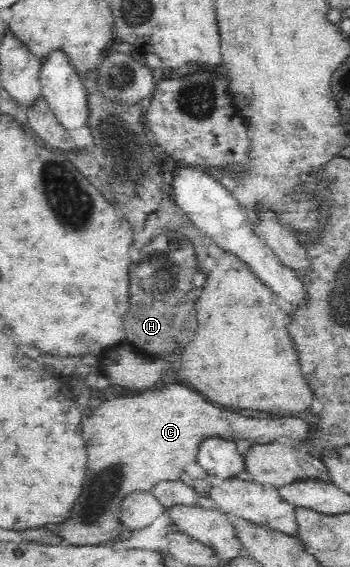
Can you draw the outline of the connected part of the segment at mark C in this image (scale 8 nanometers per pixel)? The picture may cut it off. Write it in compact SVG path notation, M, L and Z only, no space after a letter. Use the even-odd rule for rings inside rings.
M166 383L159 389L143 390L137 396L115 397L102 402L94 412L82 420L84 423L84 441L86 441L87 469L86 485L82 490L82 497L78 501L78 509L72 511L72 519L68 519L62 525L50 525L48 529L61 535L67 545L100 545L106 544L108 539L116 536L118 529L104 531L102 527L94 527L94 521L98 525L108 521L120 521L122 499L132 491L152 490L159 482L181 480L184 468L188 463L197 462L200 445L210 439L218 437L233 443L248 441L254 443L278 442L276 437L290 437L290 443L297 445L308 437L310 426L298 415L284 415L284 417L268 417L268 419L256 419L256 417L244 417L234 411L224 411L212 403L208 403L202 395L190 391L185 383L170 385Z

